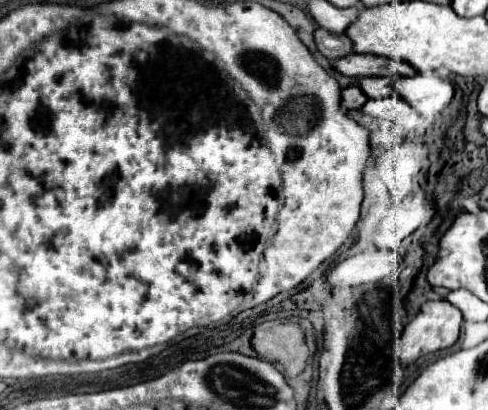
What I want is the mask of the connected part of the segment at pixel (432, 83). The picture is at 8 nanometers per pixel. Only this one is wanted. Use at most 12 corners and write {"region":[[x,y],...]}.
{"region":[[422,73],[402,77],[402,101],[438,117],[454,89]]}

